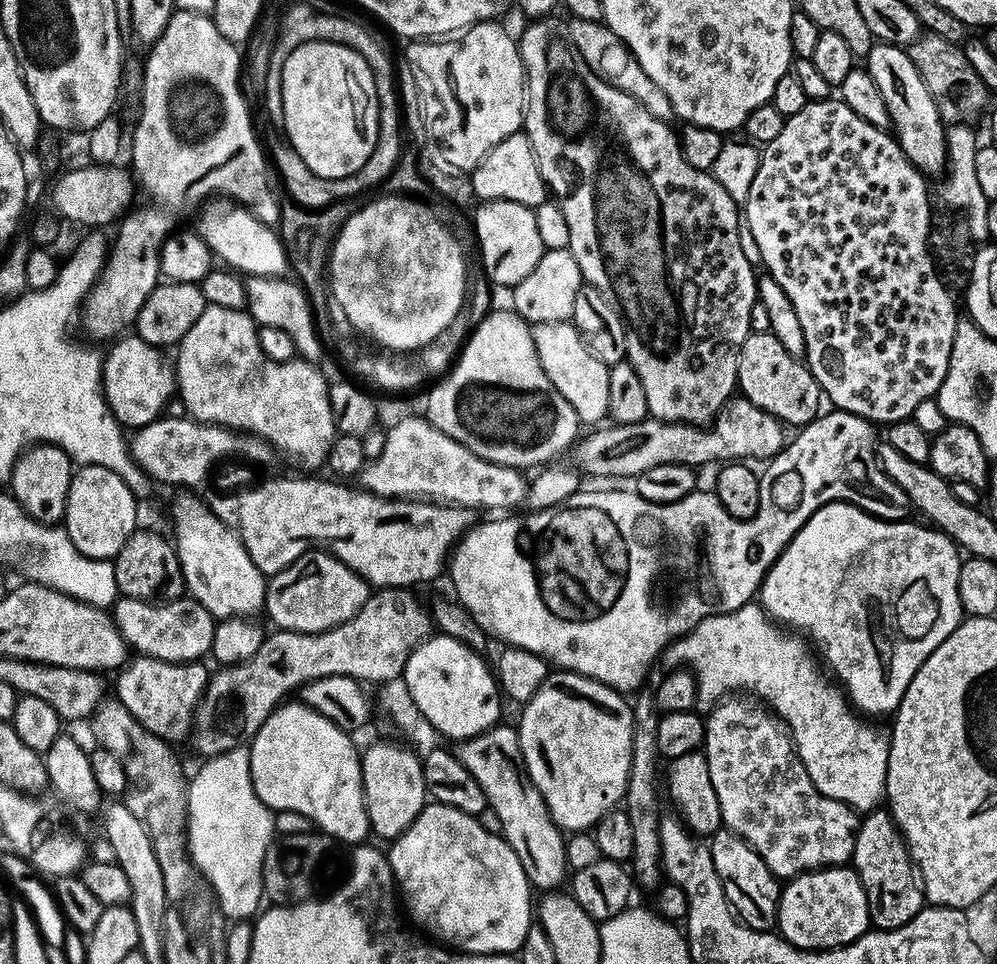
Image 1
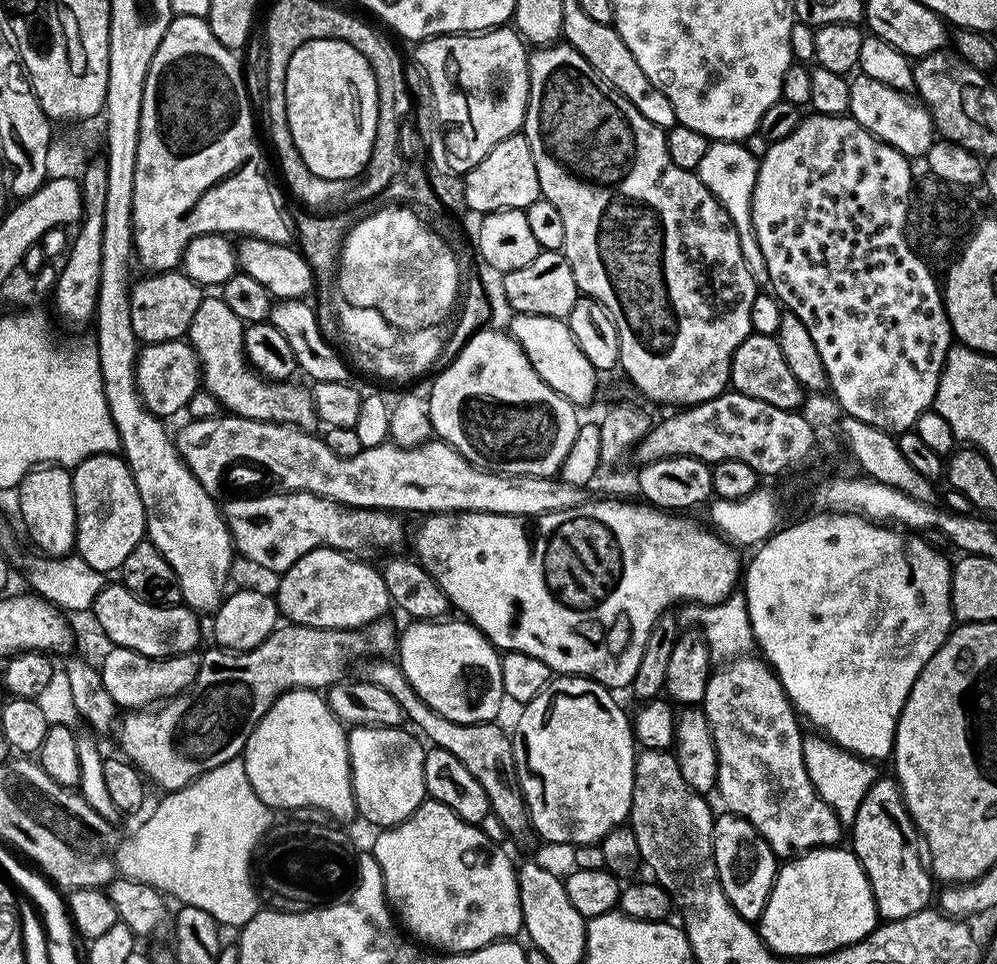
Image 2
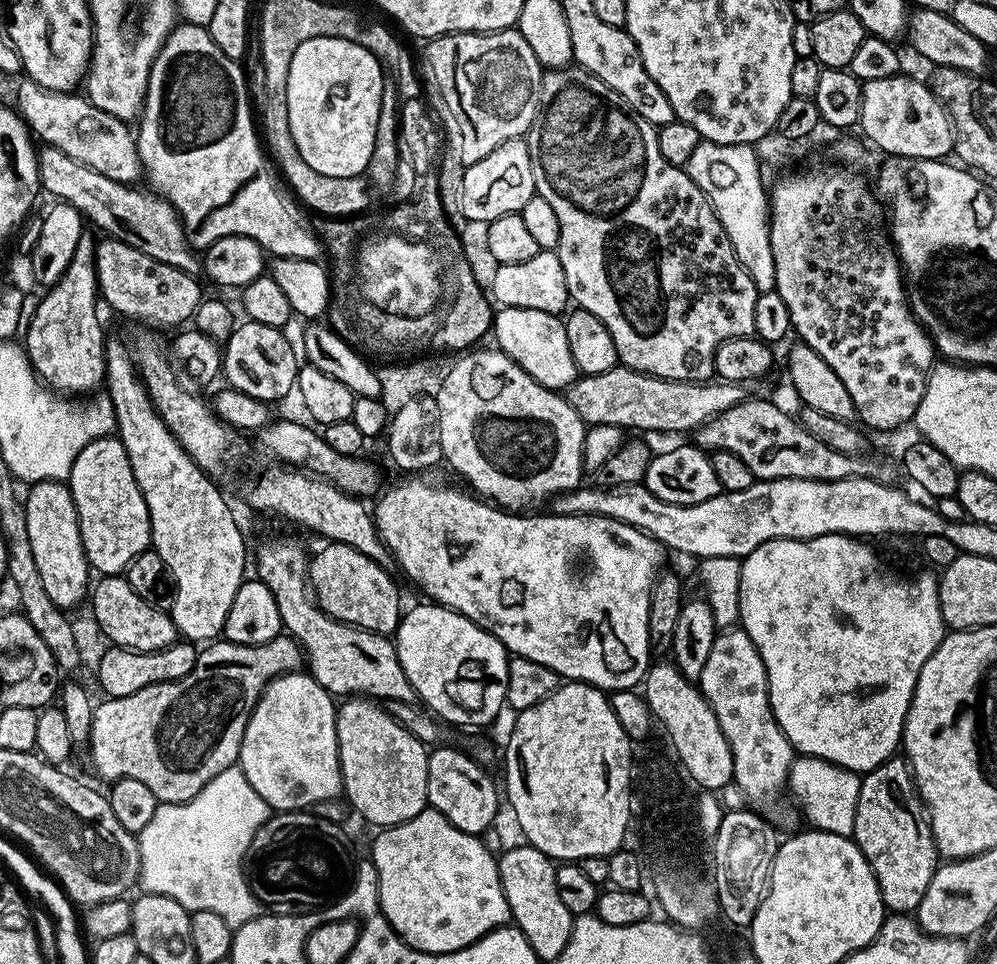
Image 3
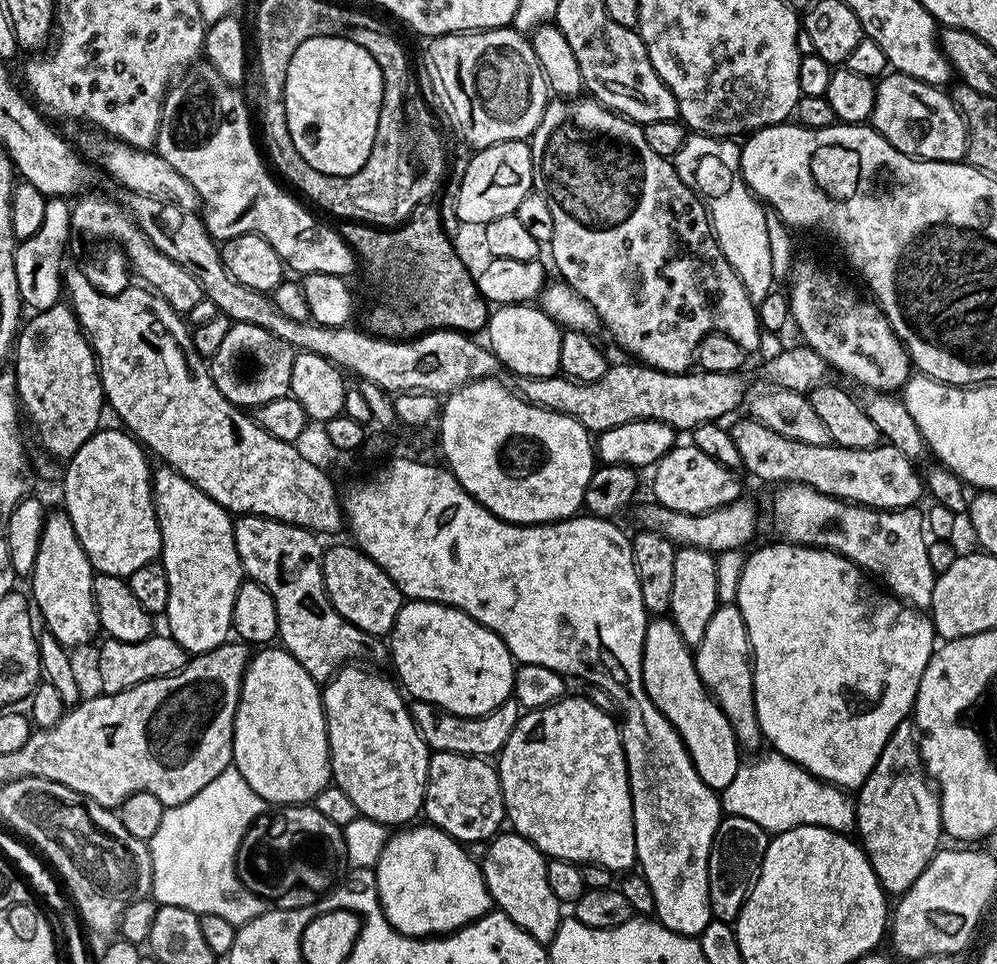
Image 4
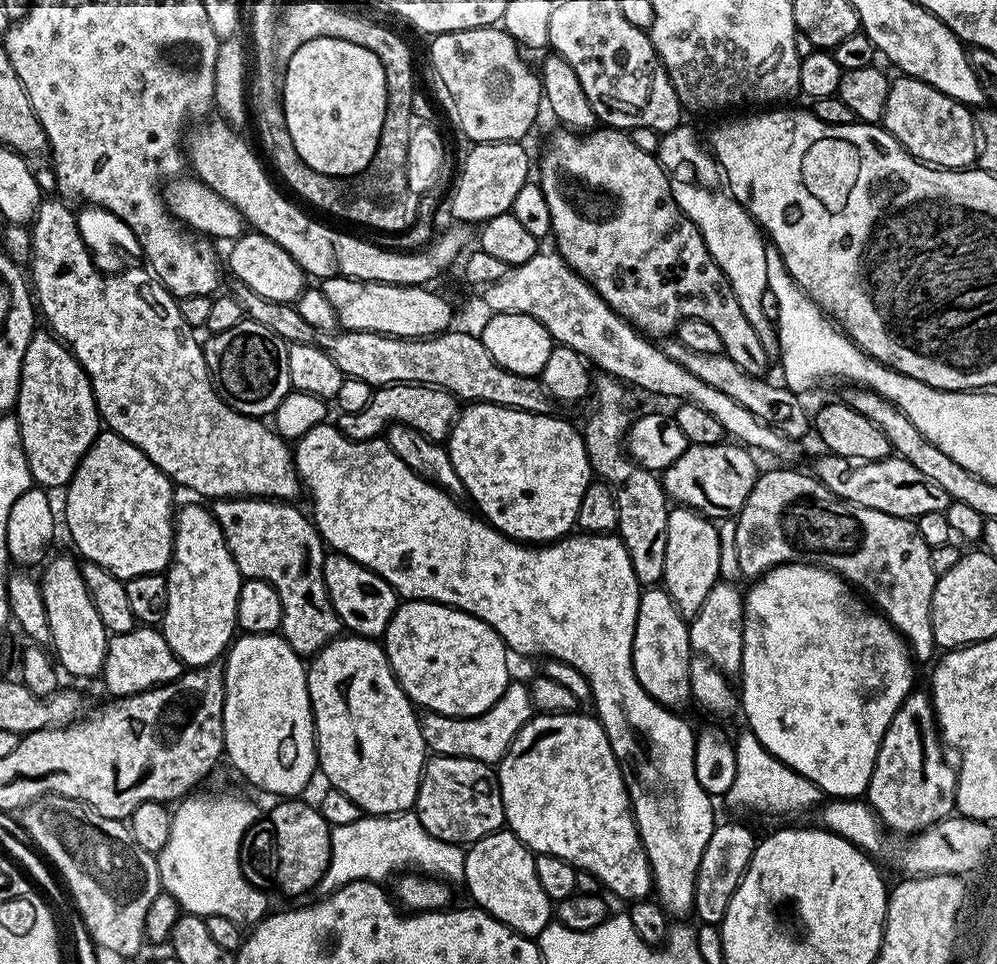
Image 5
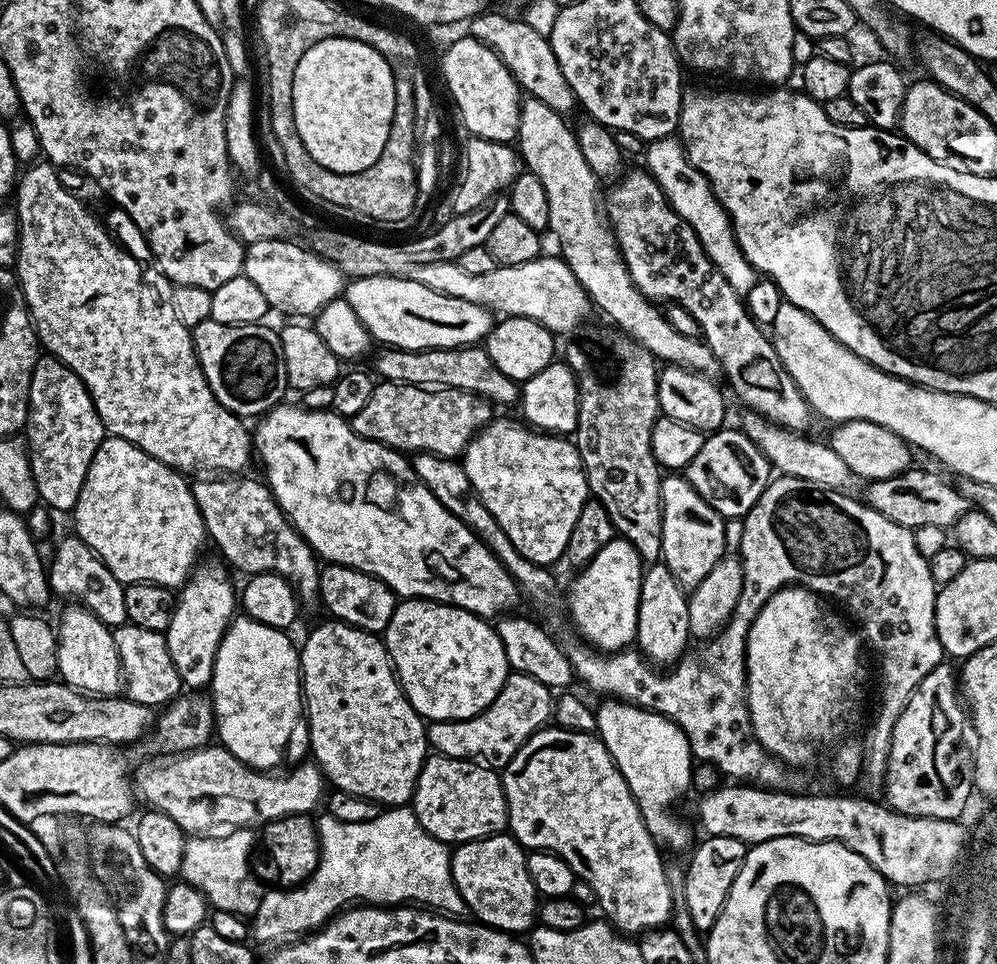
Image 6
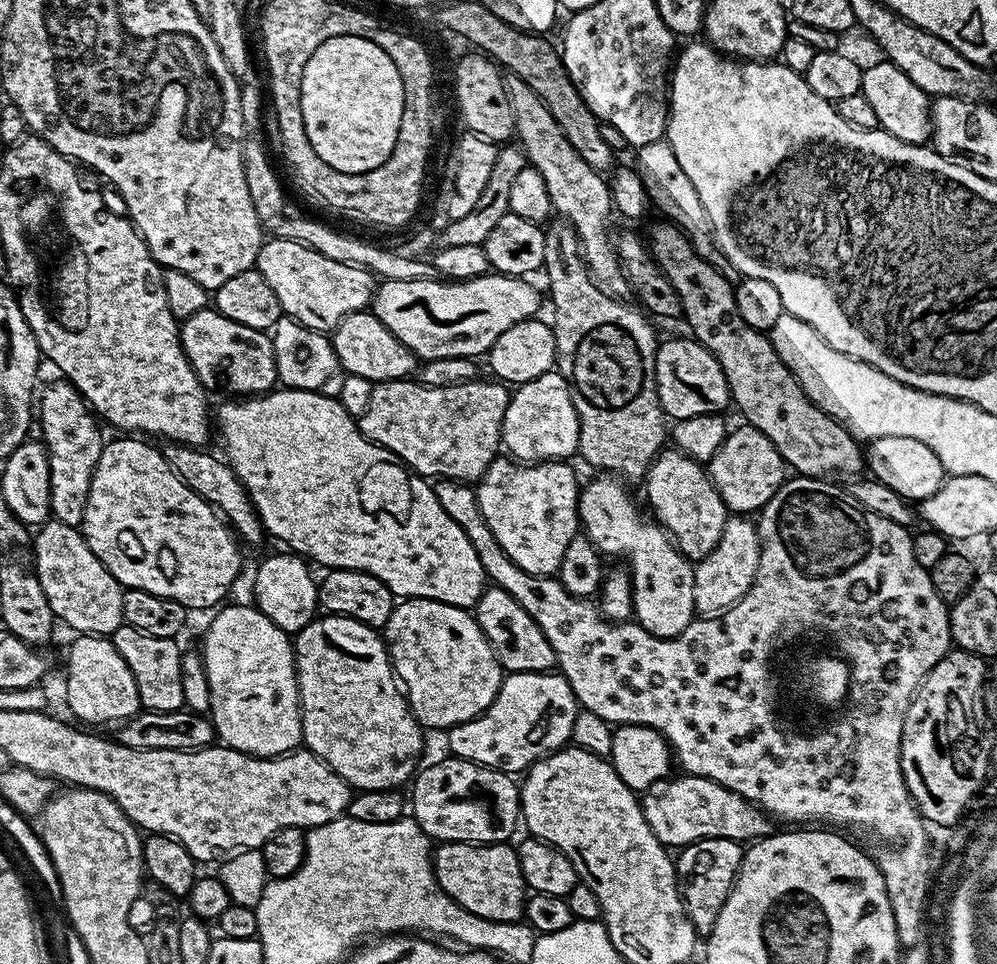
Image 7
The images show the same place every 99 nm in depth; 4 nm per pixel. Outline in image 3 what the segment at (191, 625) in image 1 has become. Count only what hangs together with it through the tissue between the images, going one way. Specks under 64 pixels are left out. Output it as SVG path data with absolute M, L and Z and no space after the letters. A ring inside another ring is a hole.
M101 575L99 579L90 588L90 611L115 647L129 648L135 652L157 652L177 643L176 623L165 609L150 606L150 602L142 602L123 575Z

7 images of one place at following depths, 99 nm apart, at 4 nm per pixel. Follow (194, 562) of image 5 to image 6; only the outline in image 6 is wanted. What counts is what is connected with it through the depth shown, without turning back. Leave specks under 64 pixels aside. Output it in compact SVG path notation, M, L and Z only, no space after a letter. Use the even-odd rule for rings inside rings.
M197 563L191 576L179 589L174 618L170 618L166 633L170 658L174 658L181 685L188 690L204 690L211 685L218 646L234 619L232 611L237 611L238 608L238 592L237 589L232 589L229 569L223 563L204 563Z

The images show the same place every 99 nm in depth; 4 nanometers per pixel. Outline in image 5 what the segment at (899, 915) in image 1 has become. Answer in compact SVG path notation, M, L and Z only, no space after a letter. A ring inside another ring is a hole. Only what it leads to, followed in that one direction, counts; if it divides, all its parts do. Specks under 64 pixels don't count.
M920 690L913 691L912 695L905 698L904 705L894 714L882 738L882 746L878 750L878 758L874 762L874 770L866 793L867 804L875 810L881 824L889 833L918 833L923 828L945 820L955 809L957 769L953 765L952 768L948 765L944 752L946 753L946 748L936 726L936 712L932 709L931 699L925 693L923 696Z

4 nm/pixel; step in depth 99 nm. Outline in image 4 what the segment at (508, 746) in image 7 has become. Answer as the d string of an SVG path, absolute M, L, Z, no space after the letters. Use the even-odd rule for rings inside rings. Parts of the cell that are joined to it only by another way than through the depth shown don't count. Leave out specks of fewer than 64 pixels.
M512 698L504 700L485 716L455 716L453 712L446 712L427 704L425 700L417 699L411 701L410 711L420 736L432 752L453 752L481 758L492 758L502 751L522 715L520 705Z

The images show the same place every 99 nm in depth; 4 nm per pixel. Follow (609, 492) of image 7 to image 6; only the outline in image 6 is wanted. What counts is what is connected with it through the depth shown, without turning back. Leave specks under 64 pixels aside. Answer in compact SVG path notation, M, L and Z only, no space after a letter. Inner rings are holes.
M663 562L653 563L645 571L644 581L640 587L635 643L638 645L639 651L653 665L671 666L684 655L689 647L688 640L690 641L688 596L685 589L680 587L674 574L670 574L670 570Z

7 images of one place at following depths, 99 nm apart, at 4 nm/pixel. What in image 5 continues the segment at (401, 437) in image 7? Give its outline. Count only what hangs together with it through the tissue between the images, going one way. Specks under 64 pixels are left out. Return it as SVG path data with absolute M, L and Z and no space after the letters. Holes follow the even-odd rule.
M387 384L384 388L377 388L371 393L369 402L362 410L357 413L340 412L335 417L334 423L340 429L340 433L351 440L375 440L391 424L405 424L414 430L418 430L424 436L437 442L444 442L448 439L448 434L452 430L458 415L458 401L446 390L441 388L431 388L429 384Z

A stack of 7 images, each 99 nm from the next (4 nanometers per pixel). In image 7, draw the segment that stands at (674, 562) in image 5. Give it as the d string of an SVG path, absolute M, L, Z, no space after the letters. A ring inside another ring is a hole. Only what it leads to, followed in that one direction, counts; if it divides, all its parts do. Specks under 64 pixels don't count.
M679 450L661 451L656 461L648 467L648 475L642 481L644 492L648 495L648 500L652 503L652 508L656 511L655 519L661 528L672 537L672 543L687 560L699 562L718 546L718 538L722 538L724 523L729 518L729 510L722 502L718 490L713 486L712 480L708 477L705 465L698 460L691 460L685 452Z

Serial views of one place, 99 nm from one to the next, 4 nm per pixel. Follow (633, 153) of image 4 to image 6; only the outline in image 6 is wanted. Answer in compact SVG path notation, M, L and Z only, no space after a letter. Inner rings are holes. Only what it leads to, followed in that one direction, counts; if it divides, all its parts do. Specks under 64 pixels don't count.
M647 170L627 172L609 187L613 187L609 192L607 189L606 215L620 253L624 255L624 261L630 270L630 278L634 278L634 286L638 286L638 290L642 290L642 294L653 302L664 300L668 304L680 304L696 319L702 339L710 346L720 364L723 379L728 379L733 394L745 404L743 407L747 411L757 412L779 427L803 433L808 419L813 419L814 413L808 407L808 399L798 390L794 378L790 378L790 374L785 372L769 333L752 321L745 301L732 289L730 282L722 278L714 262L710 262L698 234L694 234L692 227L668 205L666 194L658 186L656 179Z

